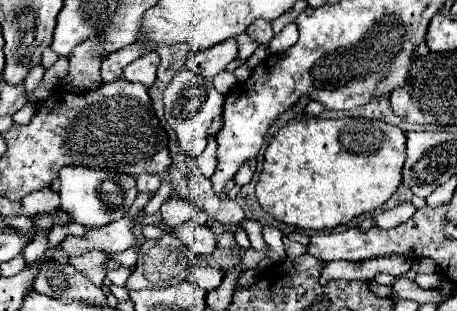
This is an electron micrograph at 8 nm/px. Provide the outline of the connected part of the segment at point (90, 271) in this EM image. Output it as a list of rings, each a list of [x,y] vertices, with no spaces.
[[[89,250],[85,254],[79,254],[79,256],[73,256],[69,258],[69,262],[79,268],[79,272],[85,272],[95,286],[101,286],[103,280],[105,280],[105,270],[101,268],[103,262],[107,262],[107,256],[103,252],[95,252],[95,250]]]

